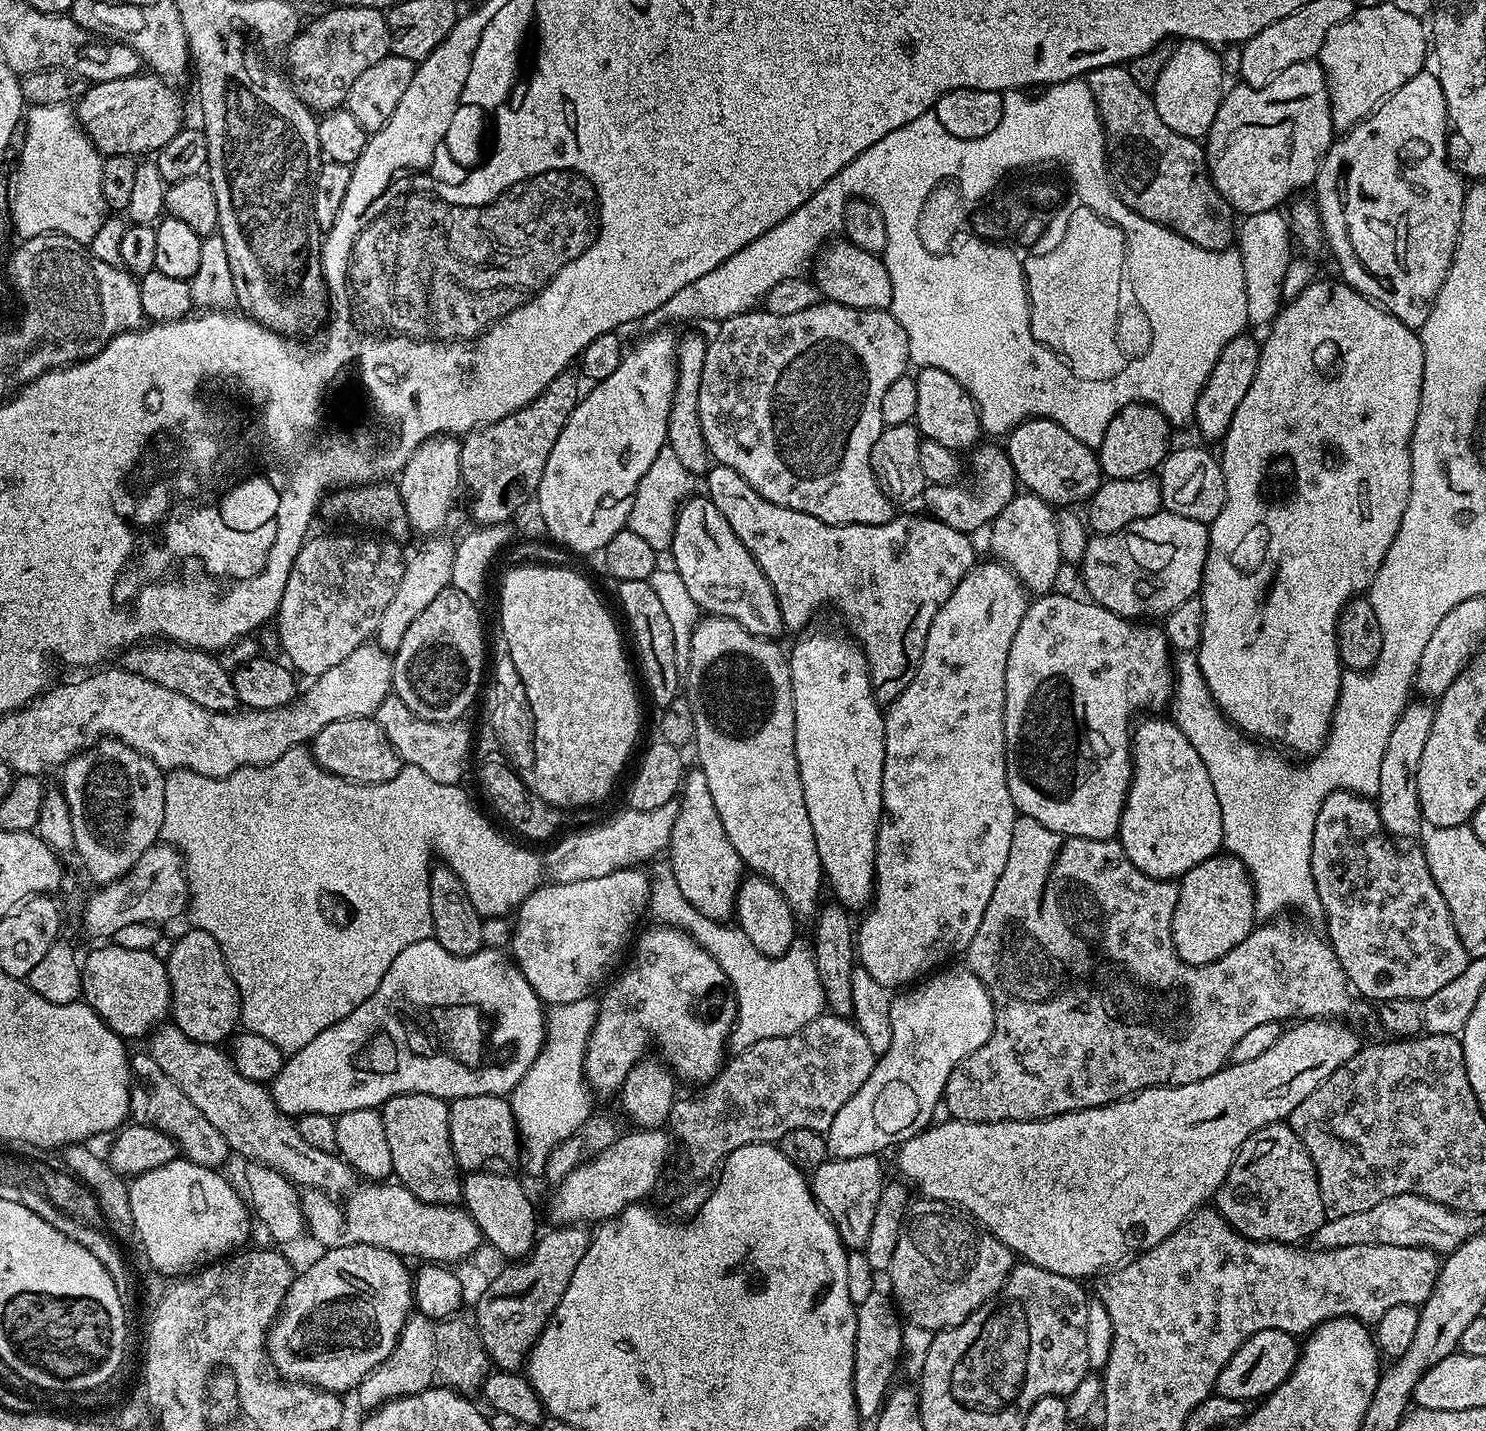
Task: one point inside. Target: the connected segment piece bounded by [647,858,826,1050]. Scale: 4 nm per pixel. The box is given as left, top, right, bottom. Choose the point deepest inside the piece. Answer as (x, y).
(775, 995)

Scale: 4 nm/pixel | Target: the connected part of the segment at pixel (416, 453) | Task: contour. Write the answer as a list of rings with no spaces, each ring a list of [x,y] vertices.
[[[452,434],[431,436],[429,440],[423,440],[410,454],[406,466],[398,473],[398,487],[402,506],[406,506],[406,518],[409,529],[413,533],[428,532],[424,534],[436,534],[441,531],[440,527],[448,520],[448,511],[452,508],[452,499],[456,496],[456,487],[461,487],[460,478],[460,445],[461,441]]]

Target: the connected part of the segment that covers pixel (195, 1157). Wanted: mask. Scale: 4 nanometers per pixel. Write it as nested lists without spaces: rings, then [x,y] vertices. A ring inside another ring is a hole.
[[[150,1054],[143,1055],[133,1055],[130,1060],[134,1077],[128,1107],[131,1119],[154,1130],[162,1130],[175,1140],[183,1159],[193,1160],[198,1166],[219,1169],[220,1163],[230,1156],[226,1138],[222,1138],[222,1134],[214,1130],[210,1118],[206,1118],[206,1114],[202,1114],[202,1110],[198,1110],[198,1106],[194,1106],[194,1102],[186,1098],[186,1094],[182,1094],[182,1090],[172,1081],[170,1074],[166,1074],[166,1070],[162,1070],[162,1066],[158,1066],[158,1062],[154,1062]]]

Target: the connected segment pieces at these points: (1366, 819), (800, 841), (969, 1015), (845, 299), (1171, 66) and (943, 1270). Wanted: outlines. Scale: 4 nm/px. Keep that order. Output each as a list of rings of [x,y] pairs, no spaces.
[[[1331,792],[1322,802],[1314,822],[1310,866],[1318,890],[1322,921],[1328,927],[1326,939],[1332,945],[1349,985],[1368,1000],[1410,998],[1423,1002],[1454,982],[1469,962],[1442,898],[1442,890],[1430,878],[1423,847],[1399,848],[1382,826],[1380,811],[1369,797],[1358,792]]]
[[[705,615],[697,623],[690,638],[690,654],[686,661],[686,695],[688,705],[692,707],[692,717],[696,727],[694,745],[696,744],[696,756],[700,759],[697,760],[698,767],[706,774],[706,783],[710,786],[710,795],[714,797],[714,806],[718,806],[718,818],[722,818],[722,826],[726,830],[726,838],[730,838],[730,846],[734,846],[734,850],[738,850],[741,860],[755,875],[765,876],[784,895],[793,916],[797,921],[804,922],[808,919],[811,921],[819,913],[822,907],[820,887],[823,889],[826,881],[818,858],[818,846],[814,842],[814,826],[810,826],[810,814],[806,810],[806,798],[802,794],[800,767],[796,757],[792,672],[788,668],[788,656],[785,649],[783,652],[776,643],[775,639],[767,636],[750,634],[750,630],[746,630],[741,624],[725,616]]]
[[[960,966],[960,968],[944,968],[932,975],[929,975],[926,979],[919,981],[915,986],[909,987],[900,993],[897,993],[893,999],[890,1008],[890,1026],[891,1026],[891,1042],[890,1050],[886,1050],[877,1057],[874,1070],[870,1072],[870,1077],[866,1082],[858,1088],[853,1098],[850,1098],[849,1102],[846,1102],[842,1109],[838,1110],[834,1116],[834,1122],[828,1127],[825,1132],[826,1148],[829,1155],[833,1159],[845,1160],[846,1158],[866,1157],[879,1155],[883,1153],[884,1148],[898,1146],[910,1137],[916,1136],[916,1133],[923,1131],[925,1128],[931,1125],[933,1121],[932,1114],[936,1108],[939,1109],[941,1105],[943,1094],[946,1086],[946,1082],[949,1080],[950,1074],[953,1073],[954,1066],[958,1064],[964,1057],[968,1057],[974,1050],[984,1045],[988,1040],[990,1034],[993,1032],[993,1005],[992,997],[989,995],[984,983],[967,968]]]
[[[837,239],[821,248],[811,265],[810,276],[825,301],[862,310],[891,309],[892,287],[887,263],[877,253],[858,250],[847,239]]]
[[[1180,40],[1173,47],[1172,54],[1152,89],[1159,118],[1170,130],[1182,137],[1205,137],[1225,91],[1224,80],[1226,81],[1226,73],[1223,59],[1213,47],[1197,40]]]
[[[920,1198],[917,1201],[917,1204],[916,1201],[909,1203],[908,1211],[904,1218],[904,1227],[900,1229],[900,1237],[896,1240],[896,1253],[892,1259],[892,1267],[890,1269],[890,1277],[892,1276],[892,1288],[890,1287],[890,1292],[894,1297],[900,1316],[907,1323],[928,1328],[935,1334],[944,1331],[946,1328],[953,1328],[962,1322],[966,1322],[966,1318],[970,1318],[970,1314],[974,1314],[974,1310],[978,1310],[987,1300],[992,1299],[1008,1283],[1008,1276],[1012,1273],[1014,1267],[1014,1254],[1002,1241],[994,1238],[994,1234],[990,1234],[987,1228],[980,1227],[971,1216],[961,1212],[958,1208],[953,1208],[951,1204],[927,1198]]]

